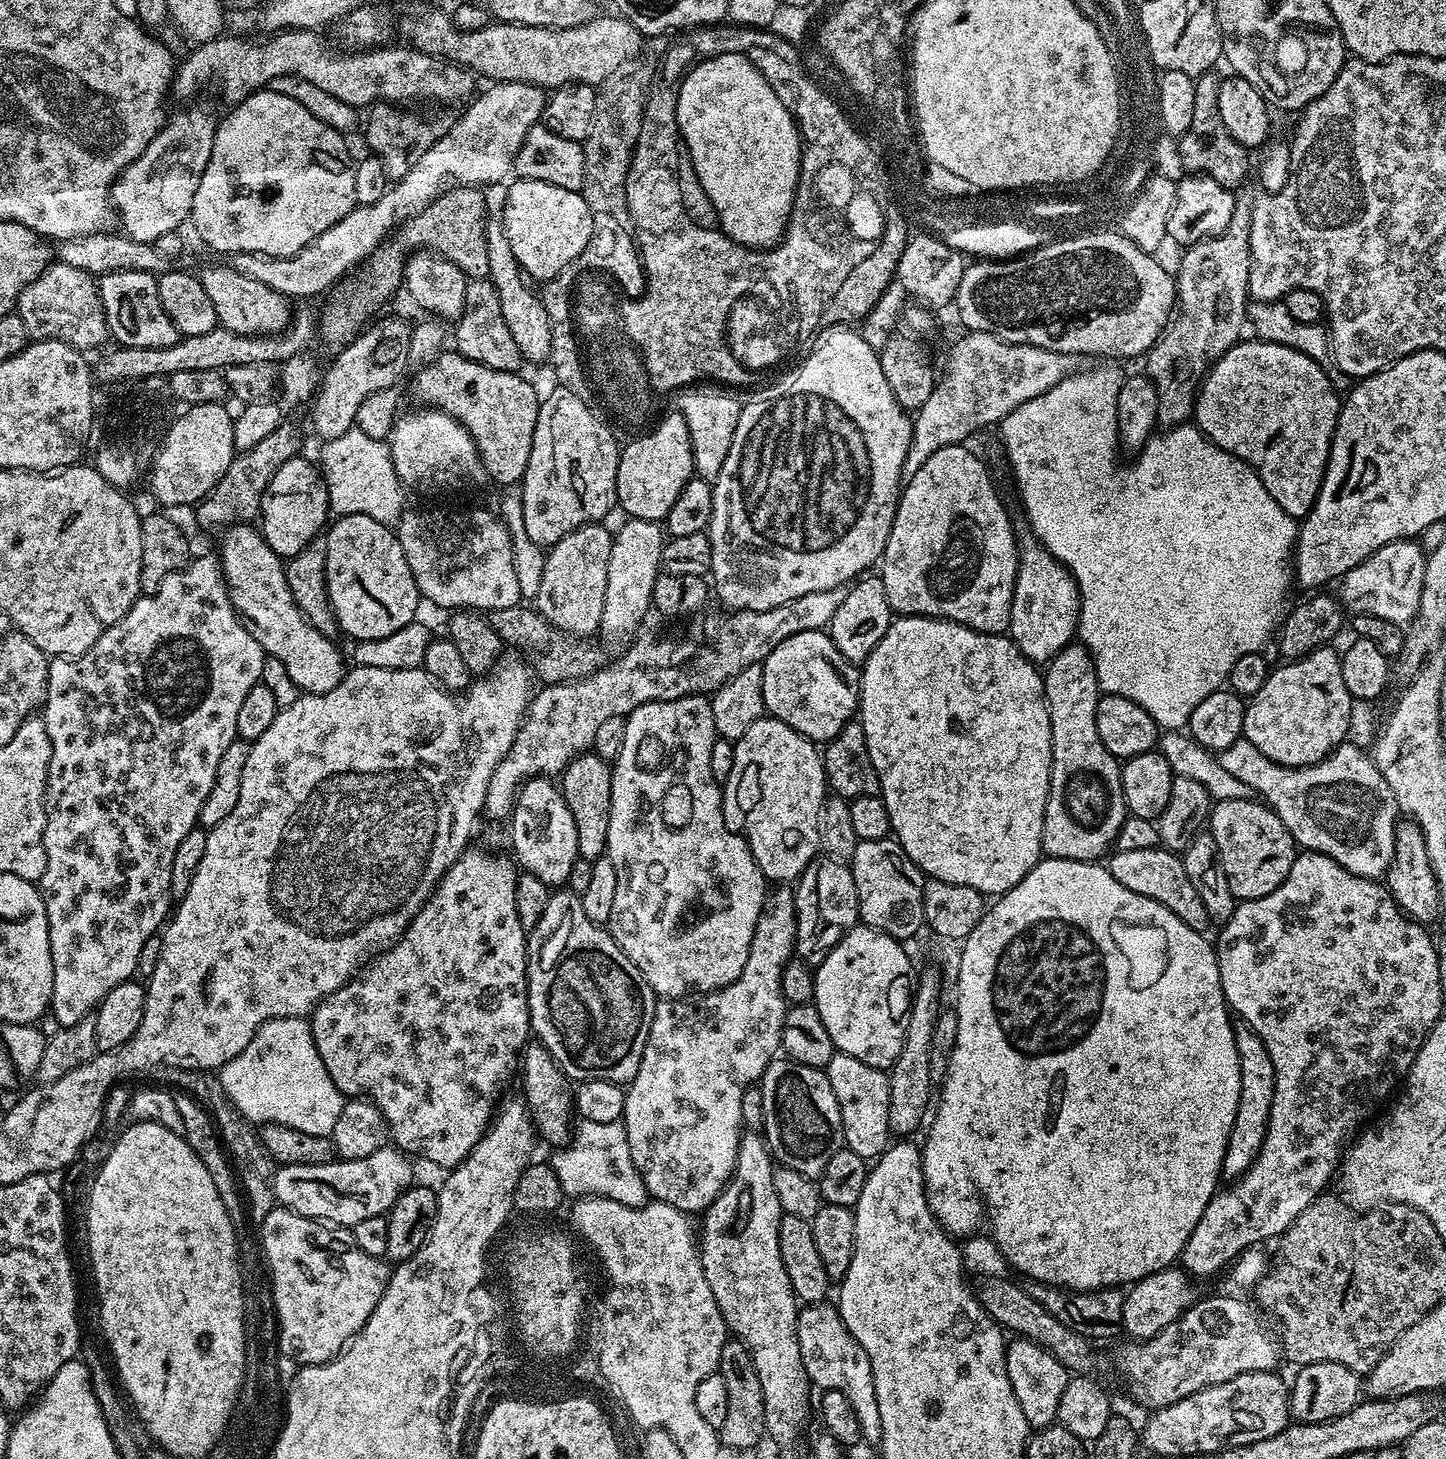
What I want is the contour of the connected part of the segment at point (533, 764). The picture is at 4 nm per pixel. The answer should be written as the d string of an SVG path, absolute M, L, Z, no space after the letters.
M648 626L639 629L633 636L622 655L610 666L605 665L597 672L584 677L583 680L573 680L570 683L543 685L529 700L528 709L520 730L515 736L514 745L510 746L506 758L498 764L494 775L490 778L487 796L484 799L483 817L492 820L509 819L512 808L516 804L516 796L524 781L538 778L552 778L561 775L566 765L576 756L583 755L591 749L592 742L598 732L598 726L614 716L627 717L638 706L650 701L676 701L678 698L698 696L696 690L696 674L704 662L705 641L701 637L690 636L680 640L664 638L653 640Z

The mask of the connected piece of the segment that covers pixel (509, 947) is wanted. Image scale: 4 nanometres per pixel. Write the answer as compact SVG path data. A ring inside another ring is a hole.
M475 846L469 847L444 871L444 877L440 879L419 914L412 919L412 925L404 931L403 937L385 947L379 954L373 955L351 980L347 980L339 990L317 1004L310 1013L312 1041L340 1095L371 1100L384 1115L391 1139L399 1151L412 1158L421 1156L422 1159L444 1168L443 1170L451 1170L462 1163L484 1137L498 1108L495 1096L507 1086L508 1075L515 1068L517 1071L518 1061L530 1040L528 938L522 922L518 922L518 906L514 898L518 868L509 860L504 856L491 856Z

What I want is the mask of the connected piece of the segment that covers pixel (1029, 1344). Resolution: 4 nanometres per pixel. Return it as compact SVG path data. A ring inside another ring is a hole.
M1012 1338L1009 1344L1007 1341L1002 1359L1006 1362L1006 1374L1010 1378L1014 1398L1018 1398L1022 1414L1026 1414L1029 1429L1039 1430L1057 1423L1058 1402L1062 1402L1062 1394L1070 1379L1070 1373L1062 1366L1062 1362L1058 1362L1058 1358L1054 1358L1052 1353L1035 1344L1033 1340L1023 1338Z

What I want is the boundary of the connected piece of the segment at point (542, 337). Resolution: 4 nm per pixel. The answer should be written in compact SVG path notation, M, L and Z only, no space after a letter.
M492 218L488 221L486 251L490 257L488 279L494 290L498 290L498 306L502 306L502 318L506 318L506 326L510 326L510 334L514 334L514 342L518 342L518 350L524 355L525 361L543 365L550 354L553 321L546 304L544 308L543 302L535 296L536 292L522 283L520 263L518 258L514 258L514 250L510 250L510 238L506 238L506 230L499 219Z

